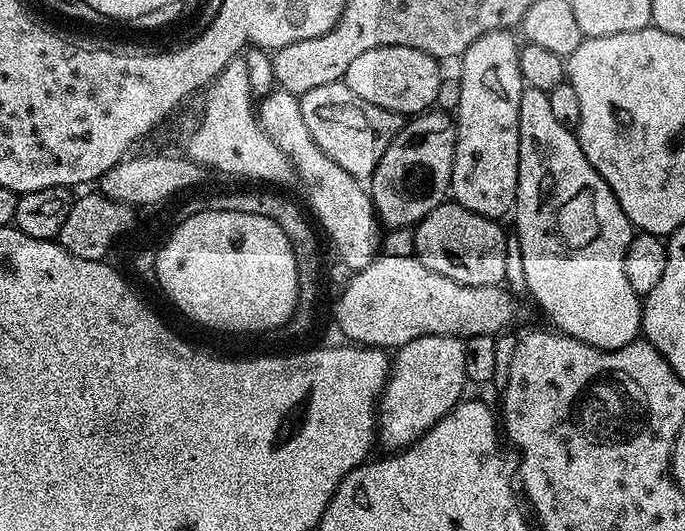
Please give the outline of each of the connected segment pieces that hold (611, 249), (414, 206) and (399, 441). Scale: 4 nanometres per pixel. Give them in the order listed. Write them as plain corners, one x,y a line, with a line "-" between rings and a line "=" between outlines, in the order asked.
525,87
522,94
522,106
518,110
518,186
516,187
516,202
514,205
514,217
516,216
516,240
520,243
520,272
524,275
524,284
528,287
530,295
536,299
538,307
544,311
544,316
549,320
551,327
555,331
586,342
595,348
601,348
603,352
613,352
622,346
632,344
642,332
644,323
644,309
642,307
642,298
630,286
630,278
626,278
626,250
630,246
634,235
634,229
626,218
618,198
610,190
610,186
590,166
586,158
584,148
580,141
576,139
576,133
573,129
562,126
558,118
554,115
550,107
550,98
547,92
537,88
=
443,110
421,112
409,119
401,127
399,134
386,146
386,154
378,162
370,177
370,195
372,205
376,207
376,218
383,227
402,228
420,223
434,206
445,203
452,186
452,167
456,149
456,122
449,113
=
423,336
395,349
388,381
378,401
378,440
388,450
407,448
465,395
465,341
459,336

